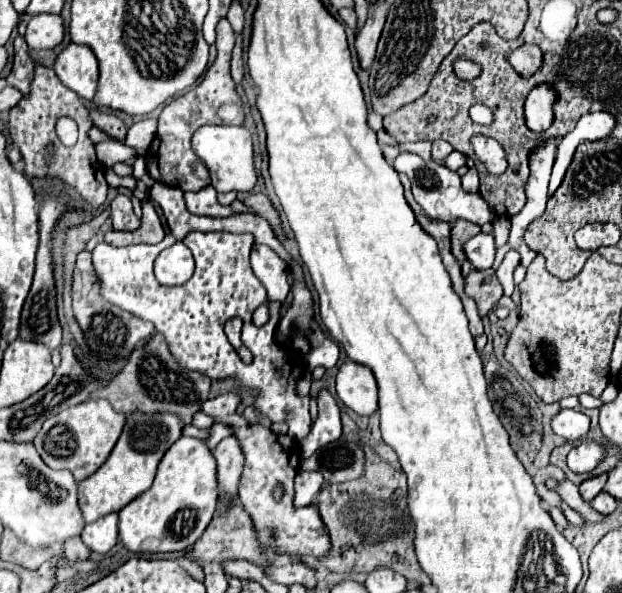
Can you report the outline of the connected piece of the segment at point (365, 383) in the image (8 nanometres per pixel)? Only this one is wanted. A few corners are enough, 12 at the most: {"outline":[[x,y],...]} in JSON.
{"outline":[[345,360],[337,396],[359,416],[377,410],[369,366]]}

